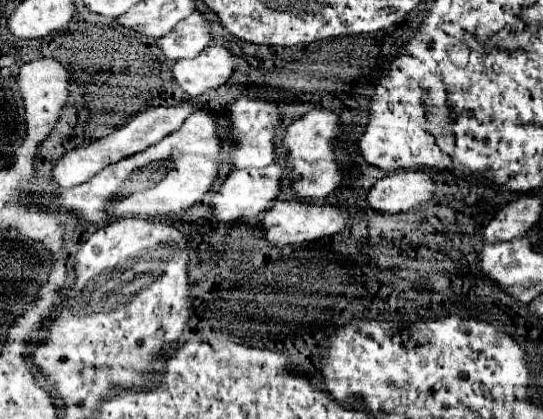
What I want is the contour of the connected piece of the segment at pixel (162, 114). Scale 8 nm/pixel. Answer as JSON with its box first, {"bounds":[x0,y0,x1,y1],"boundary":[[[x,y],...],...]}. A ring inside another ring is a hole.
{"bounds":[50,101,196,187],"boundary":[[[180,101],[178,105],[172,105],[172,107],[162,107],[160,105],[160,107],[150,107],[146,111],[140,111],[124,127],[116,129],[112,135],[106,135],[106,137],[102,137],[102,139],[98,139],[98,141],[94,141],[86,147],[78,147],[78,149],[66,153],[62,159],[56,161],[50,177],[58,187],[74,187],[74,185],[86,183],[88,179],[92,179],[106,165],[116,163],[120,159],[126,159],[132,153],[140,153],[142,149],[148,149],[150,145],[162,141],[168,133],[172,133],[174,129],[178,129],[186,121],[186,117],[192,113],[192,109],[196,109],[194,103]]]}

